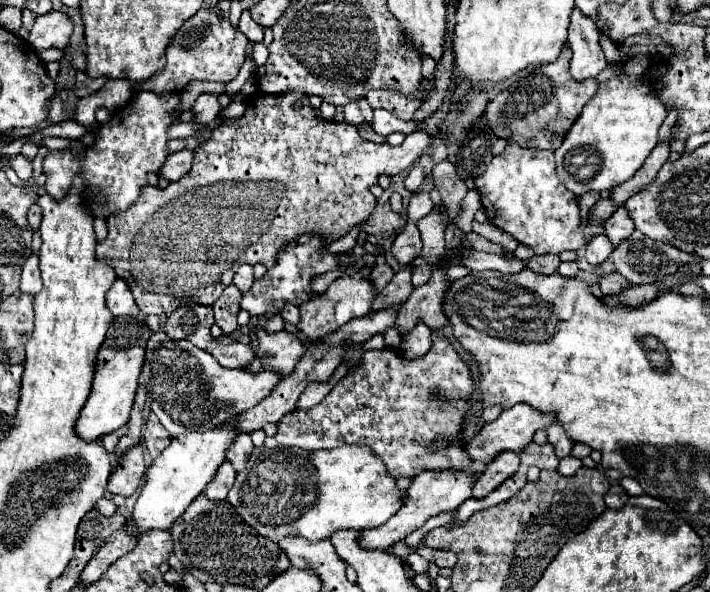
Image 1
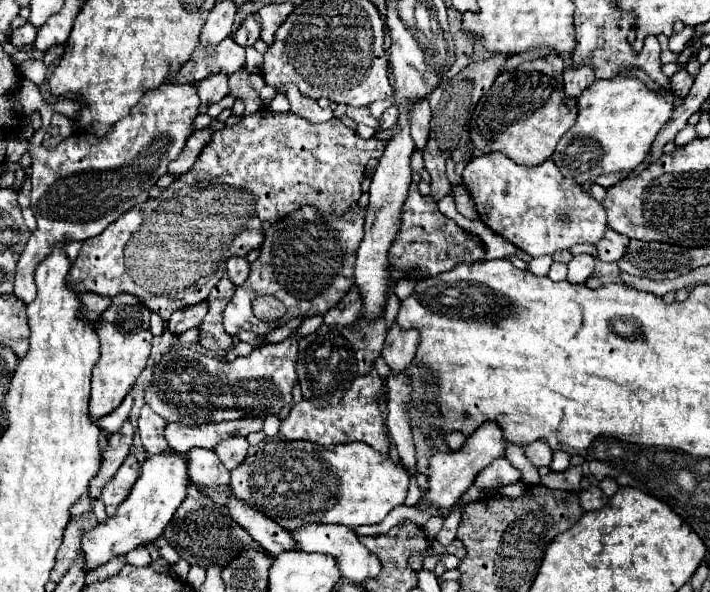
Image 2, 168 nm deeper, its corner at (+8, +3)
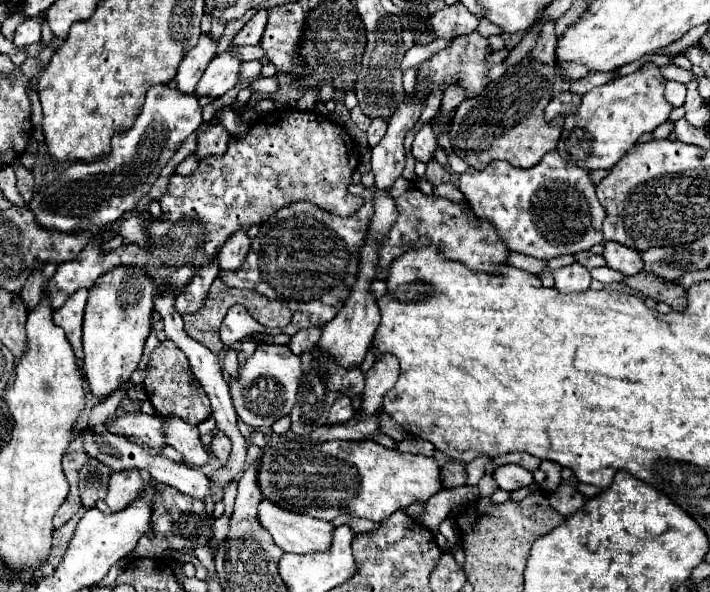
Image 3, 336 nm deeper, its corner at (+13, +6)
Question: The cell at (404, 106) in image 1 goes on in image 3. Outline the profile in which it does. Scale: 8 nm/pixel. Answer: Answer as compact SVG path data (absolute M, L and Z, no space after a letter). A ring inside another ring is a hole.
M380 119L372 121L370 129L366 131L366 135L368 135L368 145L370 145L370 147L374 147L374 145L380 143L380 139L382 139L384 133L386 133L386 127L388 127L386 121L380 121Z

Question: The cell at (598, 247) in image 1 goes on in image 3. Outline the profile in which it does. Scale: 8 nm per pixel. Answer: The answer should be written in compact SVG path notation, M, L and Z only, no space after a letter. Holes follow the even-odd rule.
M580 263L556 269L552 275L554 275L554 281L556 281L554 287L560 293L582 293L582 291L588 291L590 281L592 281L588 269L582 267Z

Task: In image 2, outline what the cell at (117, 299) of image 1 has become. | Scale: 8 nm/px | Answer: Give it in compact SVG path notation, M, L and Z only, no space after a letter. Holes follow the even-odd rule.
M87 292L83 298L83 304L85 304L85 308L89 310L87 312L87 318L89 320L99 320L99 316L109 308L109 304L111 304L111 298L107 298L107 296L99 296L99 294L95 294L95 292Z

